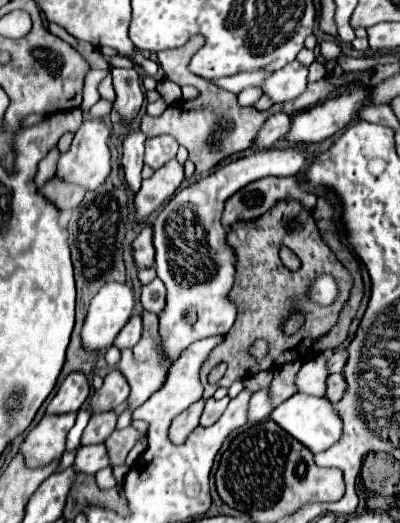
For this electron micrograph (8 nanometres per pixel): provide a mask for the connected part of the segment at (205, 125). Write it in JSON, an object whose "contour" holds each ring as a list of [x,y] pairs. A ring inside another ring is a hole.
{"contour":[[[191,39],[187,41],[183,47],[177,47],[177,49],[171,49],[171,51],[163,51],[159,53],[159,63],[167,75],[167,79],[175,81],[177,85],[193,85],[199,89],[199,95],[197,99],[193,101],[179,101],[179,103],[173,103],[169,105],[159,117],[151,117],[151,115],[145,115],[141,119],[141,131],[147,135],[147,137],[155,137],[159,133],[167,133],[171,137],[175,137],[179,141],[179,145],[187,147],[189,151],[189,159],[195,163],[195,171],[197,173],[207,173],[211,171],[215,165],[219,165],[223,159],[235,155],[235,153],[241,153],[249,147],[253,147],[253,139],[255,139],[255,133],[259,133],[259,129],[263,127],[263,123],[277,111],[287,111],[287,115],[293,115],[293,113],[299,113],[311,105],[317,105],[321,101],[325,101],[331,93],[335,93],[337,89],[345,89],[349,85],[355,85],[355,83],[343,83],[343,85],[333,85],[329,83],[327,79],[319,79],[315,83],[309,83],[305,93],[293,101],[287,101],[287,103],[279,103],[279,105],[273,105],[271,109],[267,111],[257,111],[255,107],[241,107],[237,103],[237,95],[235,93],[229,93],[221,87],[217,87],[215,83],[199,77],[199,75],[193,75],[187,65],[193,57],[193,53],[203,45],[205,41],[203,39]]]}

